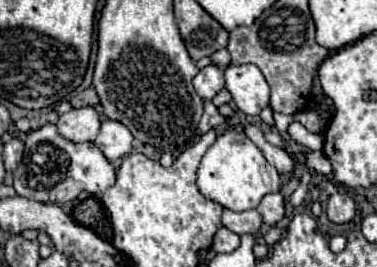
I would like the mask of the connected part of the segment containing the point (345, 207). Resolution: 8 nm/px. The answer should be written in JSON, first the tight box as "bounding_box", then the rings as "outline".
{"bounding_box":[327,192,355,224],"outline":[[[337,192],[327,200],[327,216],[335,224],[347,224],[355,216],[355,202],[347,192]]]}

